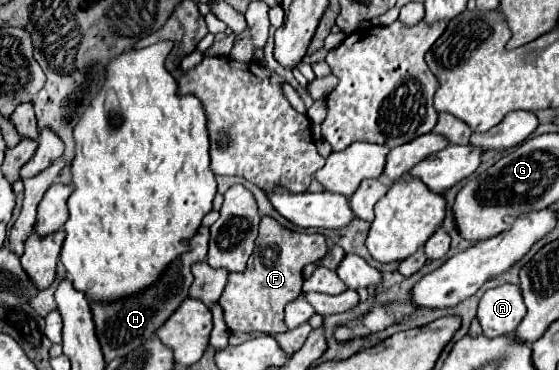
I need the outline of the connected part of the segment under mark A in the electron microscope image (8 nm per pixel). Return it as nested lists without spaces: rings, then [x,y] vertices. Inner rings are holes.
[[[501,284],[483,294],[477,310],[477,318],[481,322],[483,334],[489,338],[513,332],[525,316],[523,296],[519,294],[519,286]]]

